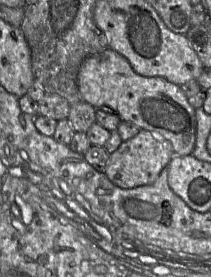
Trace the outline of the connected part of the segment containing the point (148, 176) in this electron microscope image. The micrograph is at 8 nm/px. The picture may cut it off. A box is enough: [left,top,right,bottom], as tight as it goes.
[105,129,175,189]

